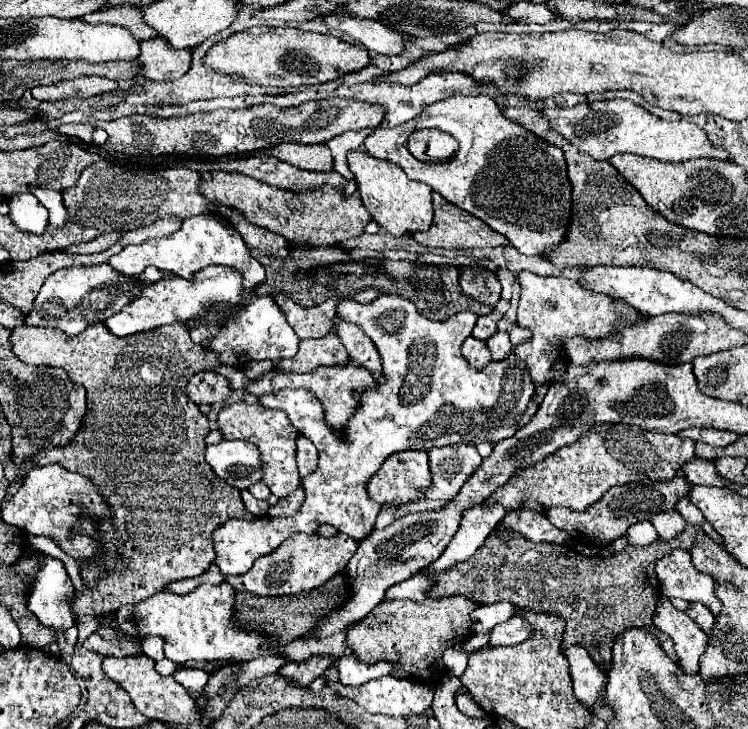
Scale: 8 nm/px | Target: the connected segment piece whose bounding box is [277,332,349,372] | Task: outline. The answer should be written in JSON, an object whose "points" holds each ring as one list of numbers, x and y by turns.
{"points":[[329,332,317,340,301,340,295,358,281,360,277,364,283,372,311,372,317,366,343,366,349,356,345,346,339,342,335,332]]}

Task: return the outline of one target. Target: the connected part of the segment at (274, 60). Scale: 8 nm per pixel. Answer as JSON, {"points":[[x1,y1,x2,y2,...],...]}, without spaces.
{"points":[[261,26,233,34,231,38,215,44,207,52,205,64,215,68,217,72,235,74,255,84,293,88,303,84,317,86,329,80,337,80,349,72,357,72,371,64,371,54,365,48,349,44,337,36]]}

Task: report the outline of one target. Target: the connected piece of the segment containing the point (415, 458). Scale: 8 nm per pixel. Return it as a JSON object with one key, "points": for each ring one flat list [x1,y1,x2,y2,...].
{"points":[[407,450,389,456,367,484,367,492,375,502,393,506,405,506,409,502,423,500,423,490,427,488,431,488,431,470,429,470,429,456,423,450]]}

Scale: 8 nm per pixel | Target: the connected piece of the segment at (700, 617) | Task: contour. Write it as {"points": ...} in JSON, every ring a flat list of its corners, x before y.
{"points":[[689,604,687,606,687,616,689,618,693,618,697,624,699,624,699,628,703,630,703,632,711,632,711,628,713,628,713,622,715,622,715,616,707,610,707,608,703,608,703,604]]}

